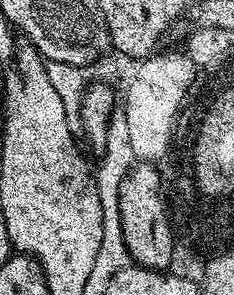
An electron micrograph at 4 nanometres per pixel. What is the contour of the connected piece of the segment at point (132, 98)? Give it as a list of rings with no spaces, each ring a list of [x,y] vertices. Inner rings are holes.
[[[173,52],[173,54],[154,54],[142,61],[140,61],[140,68],[137,72],[137,76],[134,80],[127,85],[127,91],[129,92],[125,96],[125,105],[123,105],[123,111],[126,116],[128,129],[131,134],[131,146],[137,144],[137,151],[135,151],[135,156],[138,152],[145,152],[145,162],[161,162],[164,161],[165,155],[167,154],[167,146],[169,144],[169,130],[171,130],[171,118],[173,118],[173,112],[175,112],[175,108],[177,108],[177,104],[179,104],[179,100],[181,100],[181,94],[183,94],[183,90],[185,90],[185,86],[189,83],[189,79],[192,79],[191,76],[191,67],[185,60],[181,59],[181,53]]]

